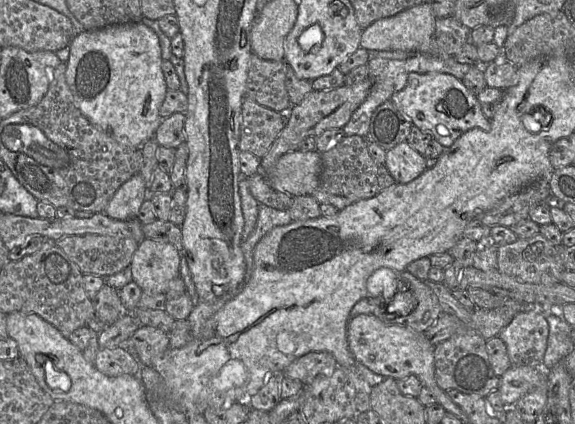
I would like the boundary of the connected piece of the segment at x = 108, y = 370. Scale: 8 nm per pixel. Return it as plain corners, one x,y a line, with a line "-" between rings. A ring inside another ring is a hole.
124,348
100,349
96,356
95,367
103,374
116,377
121,375
138,376
141,365

